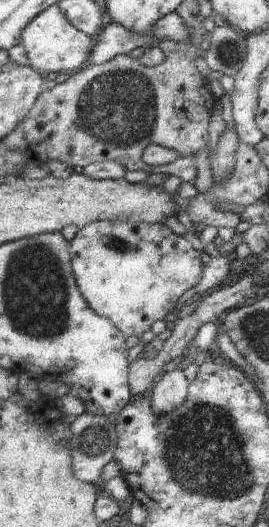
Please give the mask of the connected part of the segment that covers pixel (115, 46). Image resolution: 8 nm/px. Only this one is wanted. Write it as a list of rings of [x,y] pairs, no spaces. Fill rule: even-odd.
[[[108,24],[95,39],[94,51],[91,52],[89,64],[105,64],[119,55],[129,55],[139,46],[153,44],[153,38],[139,39],[132,30],[121,24]]]

